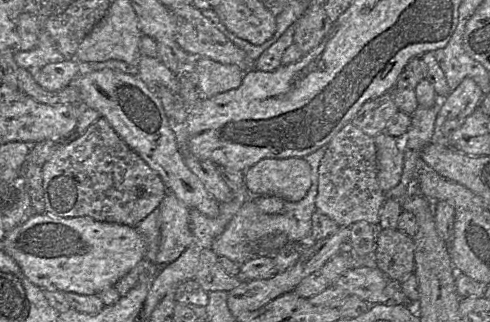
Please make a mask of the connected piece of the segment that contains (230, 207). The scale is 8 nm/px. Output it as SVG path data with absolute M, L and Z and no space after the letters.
M246 188L239 190L231 200L220 203L219 214L214 218L207 217L197 209L190 209L190 229L202 249L212 247L214 239L223 232L228 222L251 196Z

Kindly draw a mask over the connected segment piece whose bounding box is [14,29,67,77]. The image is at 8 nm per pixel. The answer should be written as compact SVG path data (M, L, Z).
M39 30L37 45L29 51L15 49L14 60L16 64L28 70L34 77L42 67L49 63L56 63L66 60L46 30Z

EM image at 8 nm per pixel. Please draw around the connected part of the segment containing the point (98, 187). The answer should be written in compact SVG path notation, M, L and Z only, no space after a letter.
M100 117L82 135L59 146L42 166L45 213L89 216L136 227L167 193L161 177Z

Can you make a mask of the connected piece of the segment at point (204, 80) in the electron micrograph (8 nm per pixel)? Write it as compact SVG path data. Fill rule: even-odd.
M195 57L196 85L203 97L238 88L244 78L244 71L234 64L222 64L204 57Z

